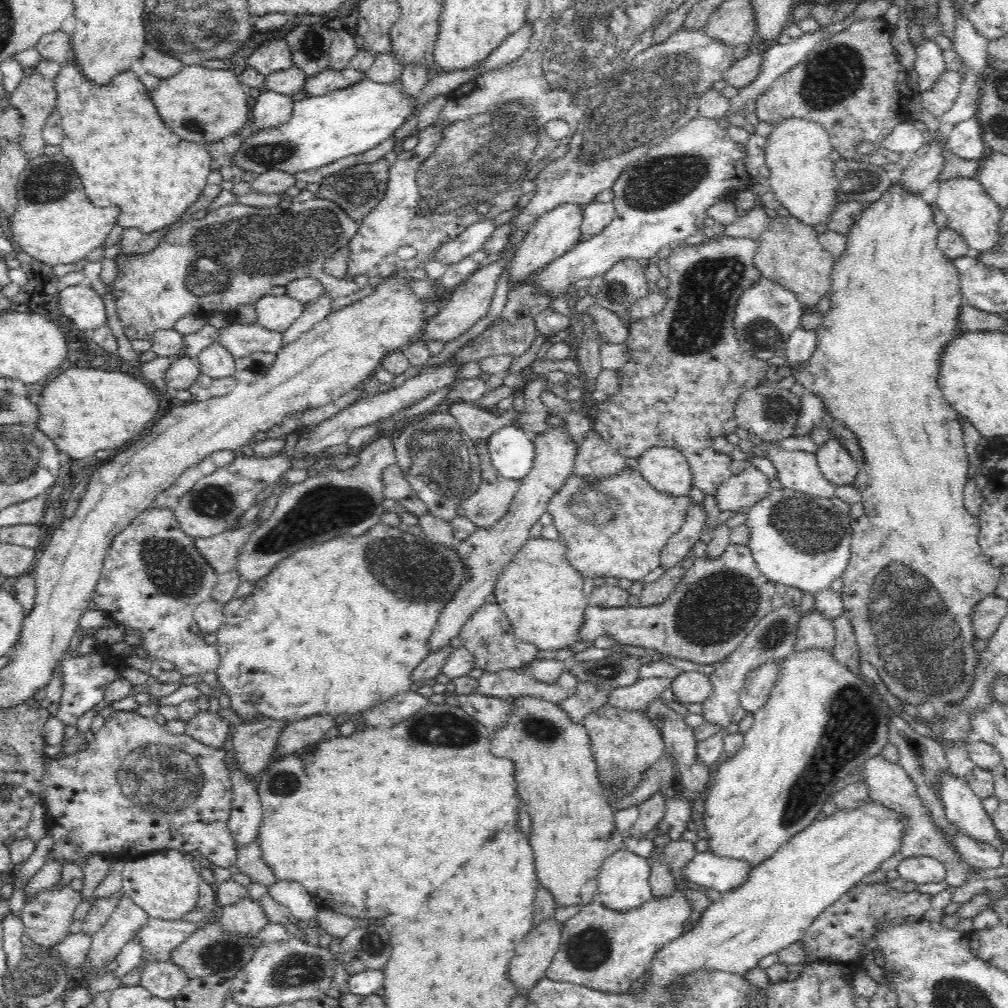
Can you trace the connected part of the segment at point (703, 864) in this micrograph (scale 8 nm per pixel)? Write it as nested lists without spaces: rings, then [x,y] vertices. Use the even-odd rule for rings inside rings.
[[[709,852],[696,853],[681,870],[685,880],[696,886],[705,886],[720,893],[738,886],[752,868],[747,862],[720,858]]]

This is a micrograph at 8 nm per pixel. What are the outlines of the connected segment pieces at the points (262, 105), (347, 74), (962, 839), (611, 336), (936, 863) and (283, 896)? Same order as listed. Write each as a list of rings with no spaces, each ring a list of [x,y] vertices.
[[[264,91],[256,99],[253,107],[254,126],[258,129],[288,122],[294,108],[292,95],[276,91]]]
[[[351,67],[342,70],[342,72],[334,72],[328,69],[320,72],[320,74],[307,77],[304,88],[310,95],[322,96],[333,90],[350,88],[350,86],[354,86],[354,84],[358,84],[358,82],[362,82],[364,79],[365,73]]]
[[[958,831],[954,847],[960,860],[976,869],[996,868],[1001,866],[1002,852],[998,852],[977,840]]]
[[[592,303],[588,310],[596,319],[600,340],[607,340],[609,344],[627,343],[630,332],[628,318],[622,318],[596,303]]]
[[[915,856],[904,859],[897,868],[903,880],[911,880],[917,884],[926,882],[944,883],[946,880],[946,865],[932,856]]]
[[[276,882],[268,888],[274,900],[289,908],[290,914],[300,922],[317,920],[319,906],[312,897],[296,882]]]

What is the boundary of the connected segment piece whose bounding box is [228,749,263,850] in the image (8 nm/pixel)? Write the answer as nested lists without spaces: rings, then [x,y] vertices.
[[[228,749],[230,756],[230,770],[232,771],[233,801],[228,831],[232,835],[238,850],[252,844],[257,840],[258,828],[262,822],[262,804],[255,785],[255,780],[244,776],[235,766],[236,760],[232,757],[232,751]]]

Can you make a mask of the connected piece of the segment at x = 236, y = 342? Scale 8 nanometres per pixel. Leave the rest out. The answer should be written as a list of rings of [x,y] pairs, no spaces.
[[[229,322],[218,328],[218,336],[213,344],[226,349],[234,358],[246,358],[254,352],[277,354],[282,350],[283,334],[264,329],[256,323]]]

